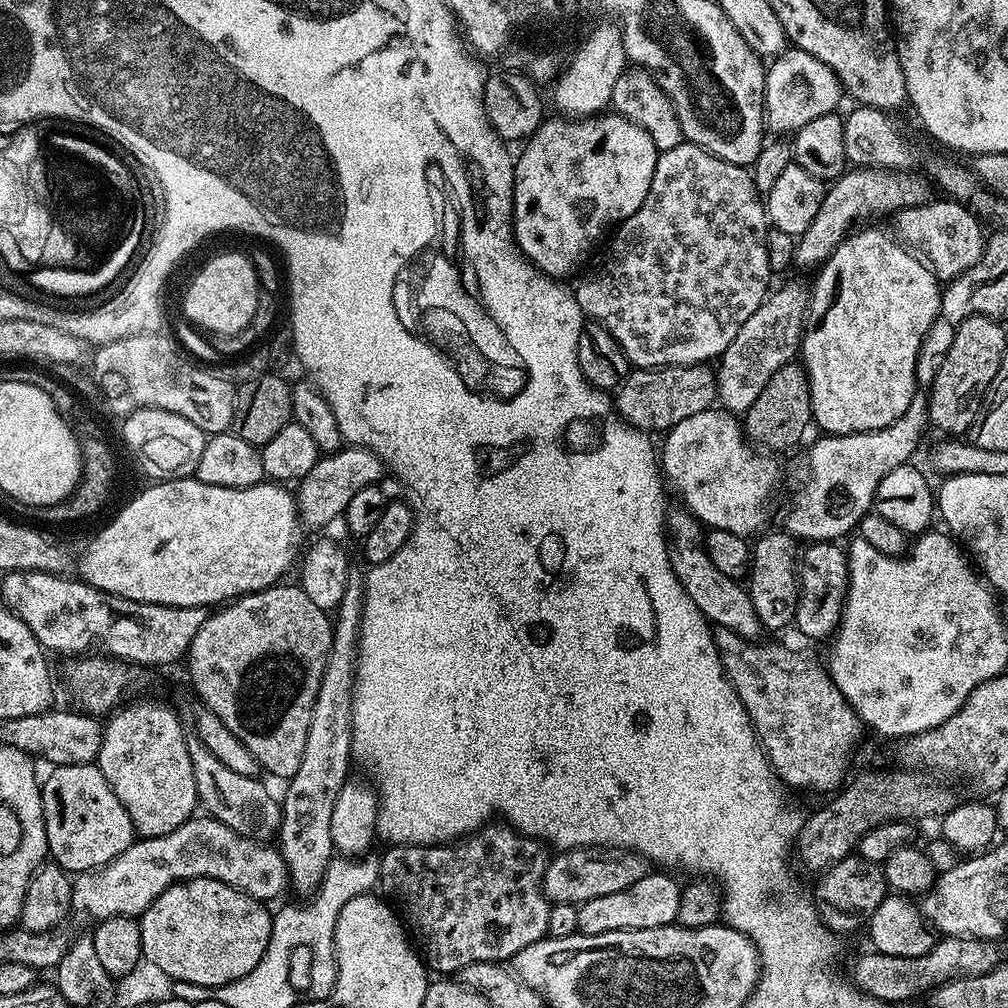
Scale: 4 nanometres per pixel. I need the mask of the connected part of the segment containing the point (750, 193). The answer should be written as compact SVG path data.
M687 142L679 144L674 146L674 150L666 150L657 155L654 178L650 182L650 190L642 206L634 210L630 218L620 221L615 229L616 237L608 248L608 257L605 258L604 265L593 276L586 277L577 288L574 288L576 301L585 317L593 325L604 328L612 335L614 342L618 344L633 369L684 368L688 364L708 364L722 356L735 340L738 330L742 329L742 324L762 306L765 297L769 295L768 279L773 279L774 276L770 262L766 258L766 238L769 227L770 221L765 201L757 192L753 173L747 167L734 162L726 162L702 150L697 144Z

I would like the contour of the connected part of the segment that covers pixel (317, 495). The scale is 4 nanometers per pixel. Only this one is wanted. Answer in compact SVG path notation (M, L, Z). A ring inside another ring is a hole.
M346 446L323 455L311 468L310 474L299 481L298 507L301 515L314 526L324 526L334 519L338 520L355 494L382 480L384 467L383 457L363 446Z

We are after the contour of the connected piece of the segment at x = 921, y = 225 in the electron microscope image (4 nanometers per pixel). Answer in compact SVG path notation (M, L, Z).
M951 198L941 199L932 200L929 204L913 203L899 209L894 219L899 239L927 261L937 280L951 282L979 265L986 249L986 239L980 229L981 221L971 207Z

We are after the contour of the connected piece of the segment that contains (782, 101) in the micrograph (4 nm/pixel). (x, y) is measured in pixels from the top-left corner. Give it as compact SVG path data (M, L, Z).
M795 47L790 52L775 59L764 73L764 127L769 133L794 134L806 122L814 122L814 118L839 109L842 89L834 72L801 48Z

